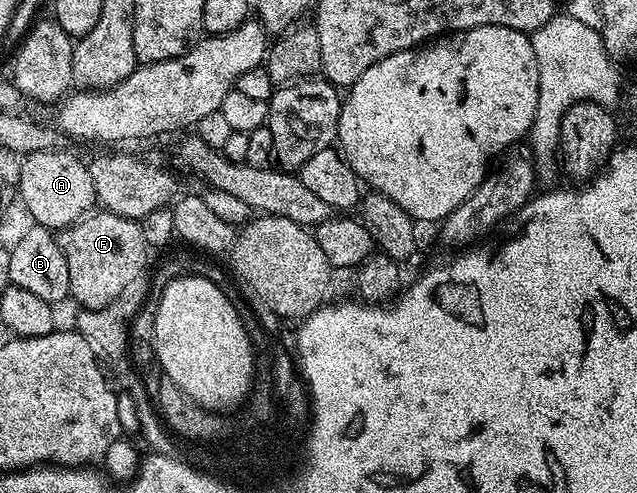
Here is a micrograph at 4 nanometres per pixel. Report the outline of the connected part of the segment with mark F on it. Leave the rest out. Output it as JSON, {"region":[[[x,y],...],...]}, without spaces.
{"region":[[[98,210],[69,228],[61,229],[57,238],[68,262],[70,296],[76,303],[82,304],[78,306],[83,309],[108,306],[116,298],[116,294],[120,294],[120,290],[124,290],[128,282],[139,279],[146,268],[148,245],[139,221]]]}

